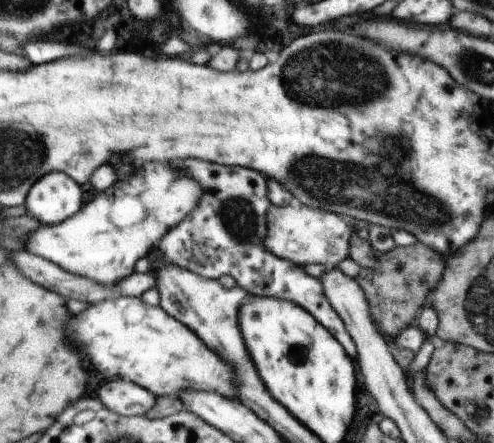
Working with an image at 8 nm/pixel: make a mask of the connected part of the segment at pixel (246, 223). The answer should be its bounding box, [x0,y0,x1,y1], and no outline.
[155,158,358,358]

